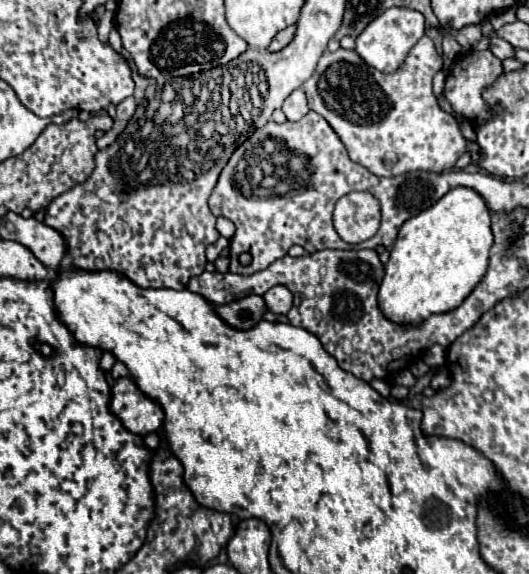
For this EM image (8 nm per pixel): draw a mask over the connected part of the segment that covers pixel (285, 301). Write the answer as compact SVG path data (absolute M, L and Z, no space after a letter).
M276 285L264 293L264 301L266 301L268 311L272 311L276 315L288 315L288 311L292 307L292 293L286 287Z

